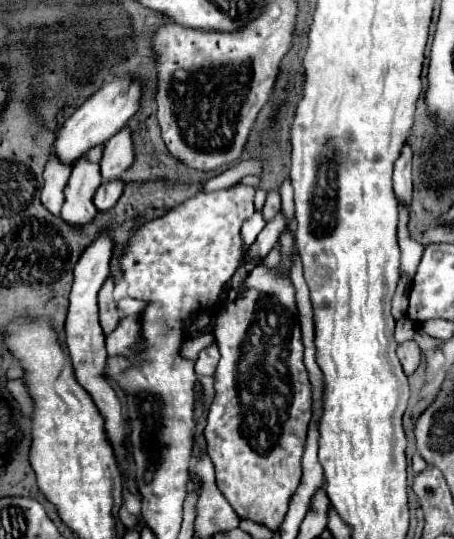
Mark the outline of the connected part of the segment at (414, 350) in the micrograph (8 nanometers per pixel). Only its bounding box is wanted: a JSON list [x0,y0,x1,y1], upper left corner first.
[397,341,421,375]

